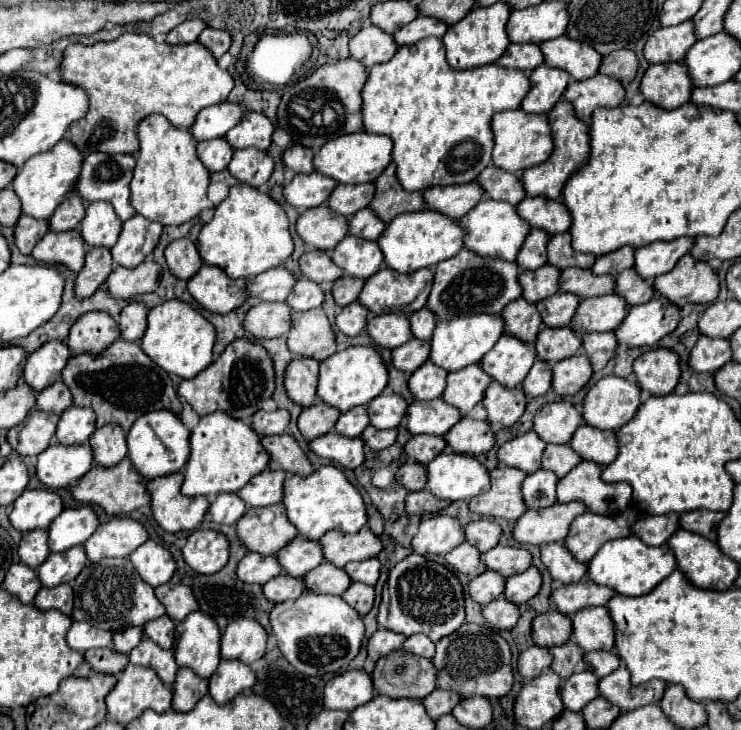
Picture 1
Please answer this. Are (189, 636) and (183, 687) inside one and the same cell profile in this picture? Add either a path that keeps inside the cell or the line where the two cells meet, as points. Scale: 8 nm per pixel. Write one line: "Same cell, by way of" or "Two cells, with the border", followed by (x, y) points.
Two cells, with the border (179, 668), (191, 669), (198, 677), (207, 680)

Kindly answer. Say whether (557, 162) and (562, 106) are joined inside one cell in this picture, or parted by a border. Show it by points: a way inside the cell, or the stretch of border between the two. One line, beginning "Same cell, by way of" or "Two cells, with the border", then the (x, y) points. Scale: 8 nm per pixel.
Same cell, by way of (561, 134)

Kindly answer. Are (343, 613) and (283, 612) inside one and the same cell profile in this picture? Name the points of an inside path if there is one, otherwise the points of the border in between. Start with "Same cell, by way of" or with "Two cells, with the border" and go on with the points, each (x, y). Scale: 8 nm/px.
Same cell, by way of (313, 619)

